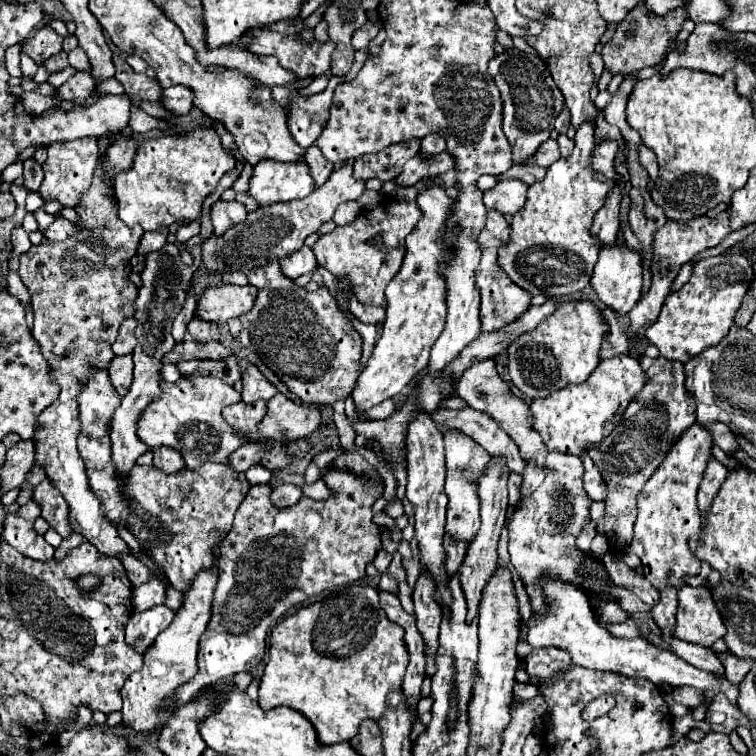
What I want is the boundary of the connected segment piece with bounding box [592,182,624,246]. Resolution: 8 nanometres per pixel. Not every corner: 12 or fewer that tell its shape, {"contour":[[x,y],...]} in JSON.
{"contour":[[620,182],[594,216],[594,238],[614,246],[620,228]]}

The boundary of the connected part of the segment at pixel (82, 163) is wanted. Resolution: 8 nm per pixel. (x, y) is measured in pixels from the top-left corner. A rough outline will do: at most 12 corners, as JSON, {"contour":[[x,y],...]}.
{"contour":[[96,138],[54,142],[44,202],[76,208],[100,158]]}

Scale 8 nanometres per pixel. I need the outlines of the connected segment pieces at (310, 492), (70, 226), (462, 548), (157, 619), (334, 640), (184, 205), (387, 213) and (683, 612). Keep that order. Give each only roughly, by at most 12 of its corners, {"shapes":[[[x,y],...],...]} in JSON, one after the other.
{"shapes":[[[324,480],[304,484],[304,496],[326,500],[334,494],[326,488]],[[56,218],[42,231],[45,238],[64,241],[78,228],[64,218]],[[444,538],[446,570],[450,576],[460,568],[468,546]],[[164,604],[132,614],[124,628],[128,646],[144,654],[170,626]],[[378,590],[278,622],[262,710],[348,742],[402,688],[406,646]],[[214,128],[150,138],[116,174],[118,216],[200,218],[234,166]],[[386,200],[312,246],[362,304],[386,306],[422,212]],[[706,586],[678,588],[672,636],[712,646],[726,626]]]}

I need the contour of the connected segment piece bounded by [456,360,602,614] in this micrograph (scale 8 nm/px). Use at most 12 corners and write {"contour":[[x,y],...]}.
{"contour":[[492,360],[458,382],[528,462],[510,558],[532,610],[542,574],[602,570],[574,546],[590,520],[578,456],[546,450]]}

